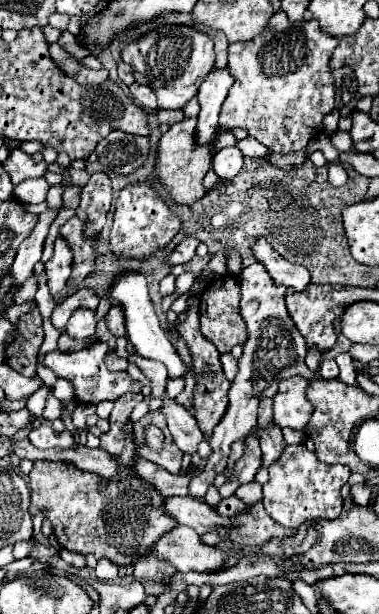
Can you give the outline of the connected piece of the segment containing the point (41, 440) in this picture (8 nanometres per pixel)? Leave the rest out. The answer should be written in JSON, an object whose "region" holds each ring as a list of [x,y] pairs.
{"region":[[[41,424],[41,426],[35,426],[33,430],[31,430],[31,434],[29,434],[29,440],[31,440],[31,444],[33,446],[37,446],[37,448],[55,448],[55,446],[61,446],[61,448],[65,448],[65,446],[71,446],[73,444],[73,434],[69,432],[69,430],[65,430],[65,432],[55,432],[51,426],[47,426],[47,424]]]}

